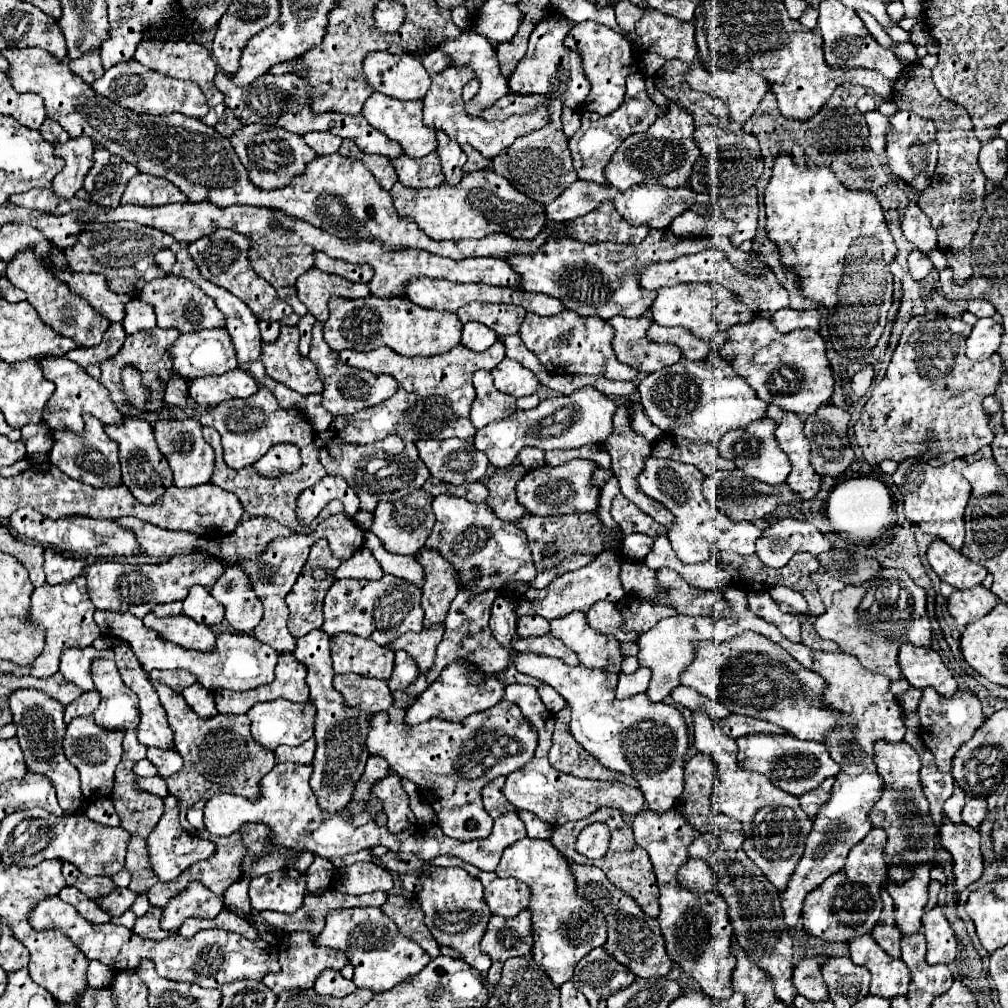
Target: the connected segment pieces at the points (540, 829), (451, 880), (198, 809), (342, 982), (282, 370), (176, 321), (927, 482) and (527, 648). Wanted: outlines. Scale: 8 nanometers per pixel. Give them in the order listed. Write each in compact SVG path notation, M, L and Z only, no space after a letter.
M520 812L520 820L526 824L526 830L528 830L528 838L550 838L554 828L540 820L536 814L532 812Z
M428 866L420 878L424 888L418 894L418 900L422 904L422 910L426 914L426 926L430 928L434 940L442 946L452 946L454 950L460 950L472 968L486 974L492 962L486 954L482 954L480 940L486 932L486 924L492 912L484 900L480 880L472 878L462 868L438 868L438 866Z
M204 800L202 802L196 802L194 806L190 806L190 810L188 810L188 822L196 828L196 830L202 830L204 828Z
M324 970L314 984L314 990L320 995L331 995L342 998L353 993L356 986L352 980L346 980L336 970Z
M282 326L278 340L262 344L262 364L272 380L282 382L290 390L302 396L320 394L324 384L318 378L316 364L300 356L298 338L296 326Z
M172 274L160 280L148 282L140 294L140 300L154 306L160 328L176 328L178 332L196 332L204 328L224 328L226 326L224 314L196 284L192 284L190 280L172 276Z
M962 458L952 460L940 468L932 468L926 462L902 462L894 472L892 480L904 496L904 512L910 524L920 526L922 532L944 540L954 550L960 550L964 544L964 508L970 498L970 484L962 476L966 462Z
M554 634L532 636L532 638L512 638L512 648L516 652L536 652L536 654L544 654L544 656L556 656L570 666L580 664L578 654L574 654L570 648L566 648L564 642L558 640Z

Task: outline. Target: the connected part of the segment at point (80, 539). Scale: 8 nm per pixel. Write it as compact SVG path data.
M26 506L26 508L16 510L10 516L10 526L24 538L46 542L78 556L112 558L112 556L140 556L142 554L134 532L128 528L122 528L118 522L112 522L112 520L94 520L86 516L64 516L60 520L50 520L48 516L42 516L34 508Z

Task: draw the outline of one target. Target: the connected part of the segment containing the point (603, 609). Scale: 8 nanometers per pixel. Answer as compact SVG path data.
M596 602L592 610L588 610L588 622L602 634L614 634L620 642L634 642L638 638L636 632L624 632L620 628L622 612L616 604L610 602Z

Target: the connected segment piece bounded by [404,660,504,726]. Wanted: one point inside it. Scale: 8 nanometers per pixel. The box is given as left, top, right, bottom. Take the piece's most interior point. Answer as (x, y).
(453, 696)

